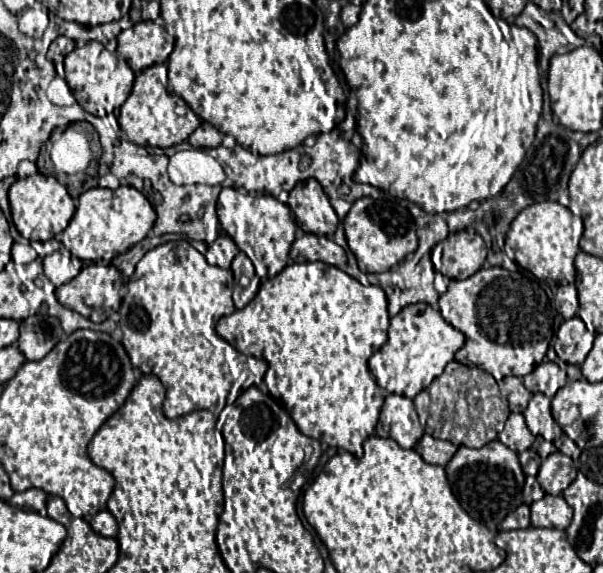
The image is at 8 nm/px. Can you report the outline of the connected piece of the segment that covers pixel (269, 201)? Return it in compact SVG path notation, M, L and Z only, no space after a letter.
M222 188L216 212L226 234L252 260L260 278L272 278L288 264L288 252L296 236L296 222L286 204L278 202L274 196Z

